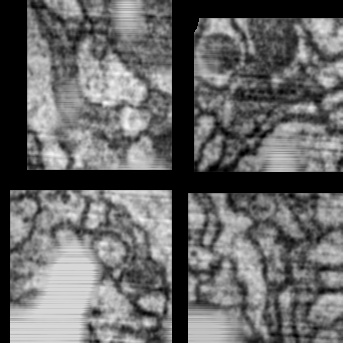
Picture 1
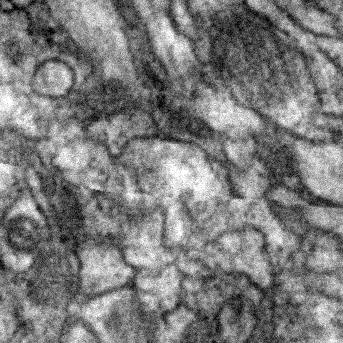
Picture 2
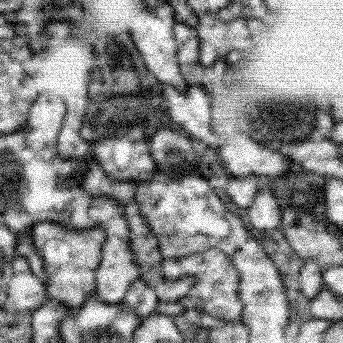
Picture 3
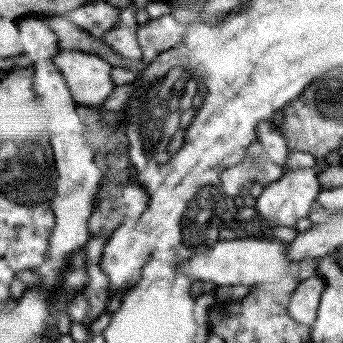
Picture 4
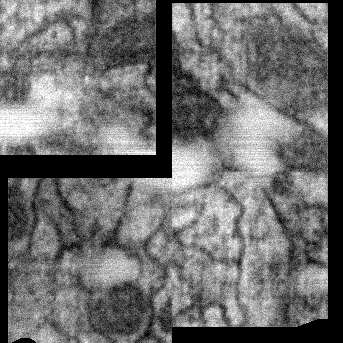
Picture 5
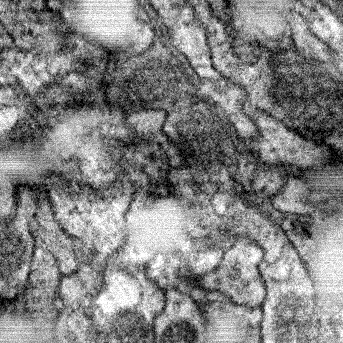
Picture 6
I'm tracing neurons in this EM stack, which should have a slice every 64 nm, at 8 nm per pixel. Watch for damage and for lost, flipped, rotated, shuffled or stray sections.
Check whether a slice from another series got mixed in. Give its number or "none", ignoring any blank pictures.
4

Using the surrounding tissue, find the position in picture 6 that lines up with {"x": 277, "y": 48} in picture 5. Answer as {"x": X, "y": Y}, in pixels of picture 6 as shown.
{"x": 292, "y": 70}

